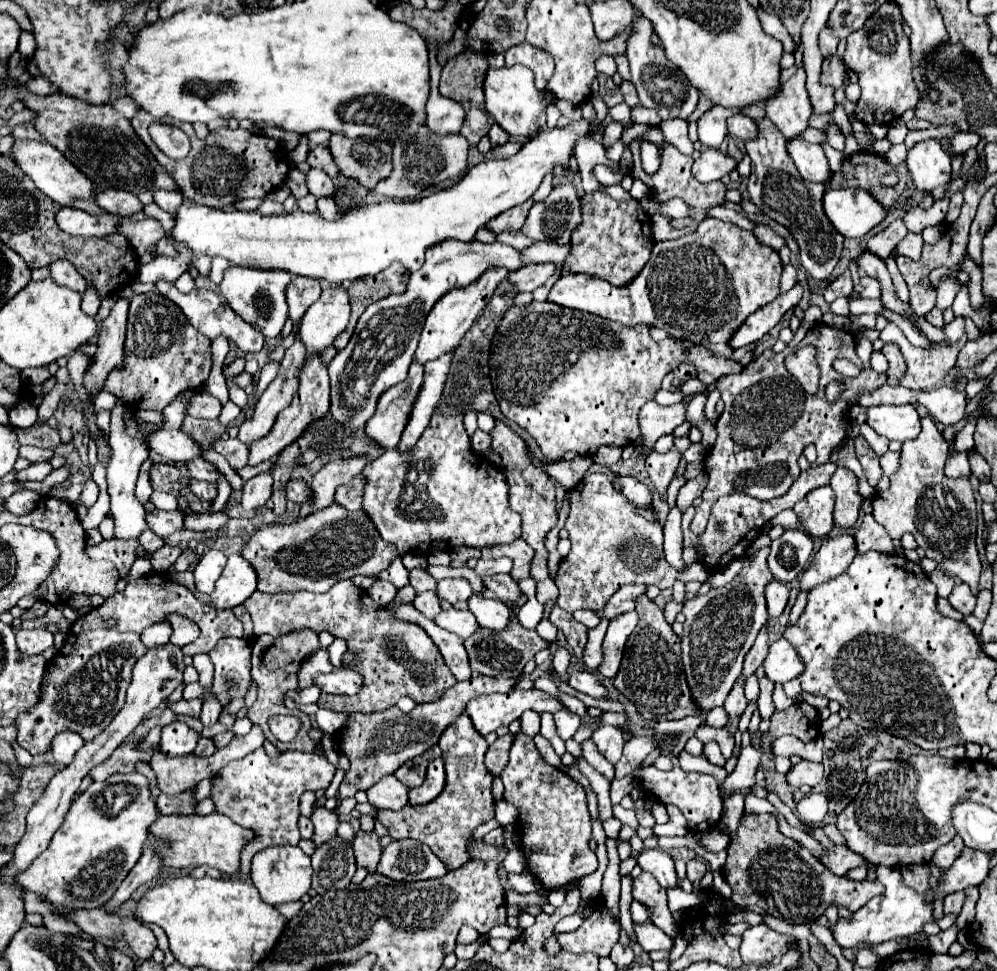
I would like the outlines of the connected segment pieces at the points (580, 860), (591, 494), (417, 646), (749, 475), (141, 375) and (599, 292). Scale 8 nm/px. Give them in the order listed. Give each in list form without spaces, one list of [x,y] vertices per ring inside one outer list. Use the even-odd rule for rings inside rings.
[[[522,730],[516,734],[516,740],[510,750],[510,762],[500,774],[504,782],[504,800],[514,804],[522,818],[522,854],[526,856],[526,872],[532,872],[538,882],[546,890],[562,888],[586,874],[592,874],[598,868],[596,854],[588,848],[588,842],[592,838],[592,820],[586,806],[586,794],[584,788],[574,782],[568,774],[564,774],[560,768],[554,768],[546,764],[534,746],[534,740],[526,736]]]
[[[594,473],[584,476],[574,492],[570,490],[570,502],[570,514],[564,528],[570,534],[568,538],[572,548],[570,554],[562,558],[556,576],[556,586],[560,590],[558,606],[562,610],[600,610],[604,608],[608,596],[612,596],[624,584],[656,584],[660,590],[664,590],[677,580],[684,584],[704,581],[702,562],[696,562],[679,572],[664,560],[662,526],[636,514],[636,506],[626,496],[614,492],[607,475]]]
[[[352,580],[336,582],[326,594],[314,592],[278,592],[278,594],[262,594],[254,592],[244,606],[248,608],[254,634],[262,636],[284,636],[290,632],[298,632],[310,628],[314,632],[330,632],[334,638],[344,638],[350,652],[356,652],[360,660],[356,660],[354,670],[362,674],[364,684],[356,696],[336,696],[322,694],[318,698],[318,706],[334,712],[380,712],[394,706],[402,696],[410,696],[414,702],[434,702],[444,690],[456,684],[456,678],[444,664],[440,650],[430,640],[430,636],[412,622],[396,620],[388,608],[372,604],[372,598]]]
[[[814,324],[808,330],[808,344],[818,348],[818,364],[822,370],[820,390],[816,396],[810,396],[802,390],[800,382],[790,376],[784,366],[786,352],[776,354],[772,348],[764,350],[754,362],[750,362],[744,372],[722,376],[718,380],[718,390],[722,392],[722,400],[726,404],[724,416],[718,418],[716,430],[718,438],[706,458],[708,486],[702,492],[702,502],[696,506],[696,514],[690,522],[690,530],[694,534],[702,534],[710,516],[712,504],[732,492],[744,492],[758,500],[772,500],[784,496],[792,482],[798,478],[798,458],[806,446],[816,444],[818,464],[828,462],[832,450],[836,450],[844,440],[844,424],[848,422],[848,406],[856,400],[858,392],[864,388],[874,390],[886,384],[886,374],[876,374],[874,370],[864,370],[860,358],[858,366],[862,368],[860,376],[844,378],[842,374],[832,370],[834,358],[856,356],[854,336],[846,330],[832,328],[828,324]],[[830,382],[842,382],[844,390],[834,404],[826,400],[826,386]]]
[[[146,292],[132,296],[130,300],[130,314],[128,314],[128,332],[126,332],[126,362],[122,370],[110,372],[106,378],[104,390],[112,392],[126,402],[138,402],[136,408],[140,410],[164,410],[180,392],[188,392],[190,388],[200,388],[210,374],[212,368],[212,354],[210,354],[210,340],[196,332],[192,324],[188,324],[186,316],[180,308],[158,292]]]
[[[706,218],[696,232],[686,234],[678,240],[656,242],[652,248],[652,256],[644,270],[624,288],[616,288],[602,278],[592,278],[588,274],[562,274],[556,284],[550,288],[546,300],[558,306],[582,310],[596,314],[600,318],[608,318],[620,322],[624,326],[656,326],[668,332],[674,340],[690,340],[692,344],[700,344],[716,354],[730,356],[734,350],[728,346],[730,336],[742,326],[742,322],[756,312],[760,306],[772,302],[780,294],[780,274],[782,262],[776,250],[758,244],[756,236],[738,228],[736,224],[728,224],[716,218]],[[652,270],[652,302],[650,302],[650,288],[648,278]]]

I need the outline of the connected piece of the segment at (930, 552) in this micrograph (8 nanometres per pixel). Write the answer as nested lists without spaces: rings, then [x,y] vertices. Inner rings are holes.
[[[930,416],[920,418],[922,432],[918,438],[904,442],[900,452],[900,468],[890,476],[890,488],[874,496],[874,520],[882,524],[892,540],[900,540],[904,532],[910,532],[918,546],[926,552],[926,558],[938,562],[938,568],[966,582],[974,594],[978,594],[980,560],[976,552],[976,506],[974,492],[968,478],[944,476],[944,464],[948,458],[948,444],[942,432],[936,428]]]

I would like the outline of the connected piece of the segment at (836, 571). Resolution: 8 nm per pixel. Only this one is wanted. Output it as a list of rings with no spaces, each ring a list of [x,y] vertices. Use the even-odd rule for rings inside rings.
[[[840,534],[836,538],[828,538],[824,540],[824,544],[816,554],[818,562],[810,564],[810,568],[802,574],[804,590],[812,590],[814,586],[840,576],[858,554],[856,540],[852,534]]]

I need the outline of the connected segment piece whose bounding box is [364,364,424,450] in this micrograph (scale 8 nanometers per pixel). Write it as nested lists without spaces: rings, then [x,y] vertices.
[[[412,364],[404,382],[388,388],[380,398],[374,416],[364,426],[364,434],[374,438],[378,444],[386,448],[396,448],[400,436],[404,432],[404,424],[408,424],[408,412],[412,410],[412,400],[416,400],[416,392],[420,392],[422,384],[422,366]]]

